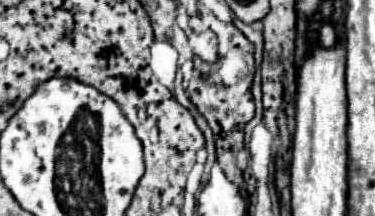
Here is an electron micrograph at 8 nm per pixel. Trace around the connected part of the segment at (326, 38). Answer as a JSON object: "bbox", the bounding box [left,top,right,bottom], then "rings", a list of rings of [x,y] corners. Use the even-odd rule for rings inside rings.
{"bbox":[318,25,336,47],"rings":[[[322,25],[320,31],[318,31],[318,43],[320,43],[322,47],[330,47],[330,45],[334,45],[334,41],[336,41],[334,29],[332,29],[330,25]]]}

